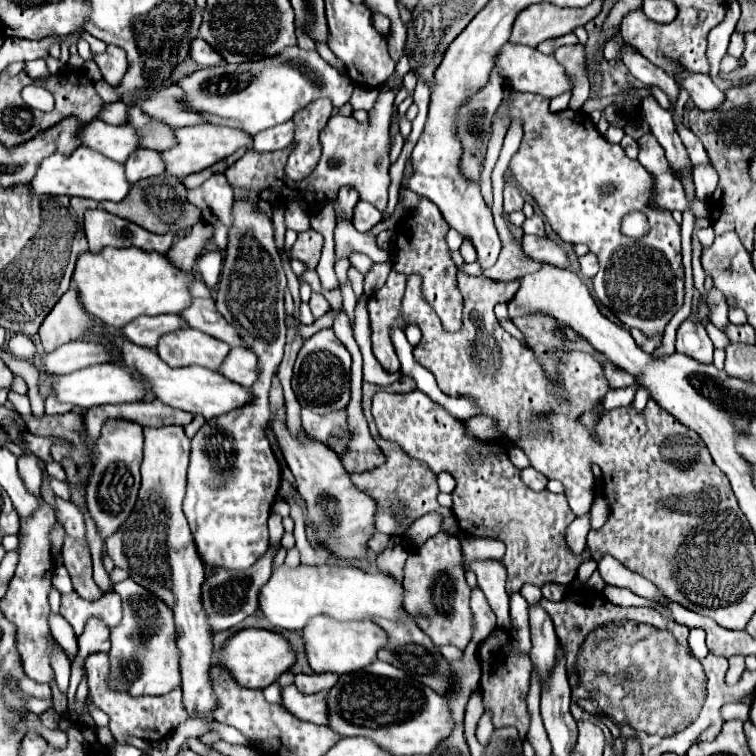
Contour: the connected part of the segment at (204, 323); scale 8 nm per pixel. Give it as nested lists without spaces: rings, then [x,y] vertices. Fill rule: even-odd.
[[[193,298],[191,306],[185,308],[183,312],[179,312],[179,316],[187,322],[187,326],[197,328],[213,338],[219,338],[223,342],[227,342],[231,348],[233,346],[243,346],[237,330],[227,324],[227,320],[217,312],[213,298]]]

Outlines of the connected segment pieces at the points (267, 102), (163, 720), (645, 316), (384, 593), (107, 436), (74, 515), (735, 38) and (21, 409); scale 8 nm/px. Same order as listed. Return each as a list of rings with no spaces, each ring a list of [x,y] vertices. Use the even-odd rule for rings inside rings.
[[[293,46],[287,48],[279,58],[273,56],[259,62],[221,64],[197,70],[181,78],[177,86],[185,92],[185,106],[201,114],[207,124],[227,126],[255,136],[265,128],[291,120],[297,110],[321,96],[331,98],[333,106],[341,108],[349,102],[355,84],[349,80],[349,76],[339,74],[335,68],[323,62],[317,52],[307,52],[299,46]]]
[[[89,654],[85,660],[85,670],[89,678],[89,696],[91,702],[103,710],[111,718],[111,732],[119,744],[123,744],[123,736],[131,734],[143,738],[147,742],[165,740],[181,722],[187,720],[187,710],[183,706],[181,688],[175,688],[167,696],[131,696],[129,692],[117,692],[109,688],[109,670],[107,670],[107,654]]]
[[[515,94],[507,110],[509,118],[523,120],[523,142],[517,154],[511,158],[509,172],[517,184],[529,192],[539,204],[541,212],[549,220],[551,228],[563,242],[587,244],[589,250],[599,258],[599,272],[593,278],[593,290],[601,304],[605,304],[627,328],[639,328],[645,334],[661,332],[669,318],[683,306],[685,282],[683,282],[683,264],[681,264],[681,234],[679,224],[671,218],[667,210],[649,208],[649,196],[653,190],[651,174],[637,162],[627,158],[619,144],[607,142],[595,128],[589,116],[581,110],[563,110],[559,114],[549,112],[547,98],[539,94]],[[633,210],[647,214],[651,230],[639,240],[625,238],[619,232],[621,218]]]
[[[287,564],[273,570],[271,578],[259,592],[259,610],[261,614],[277,628],[285,630],[301,630],[307,620],[315,614],[329,614],[339,620],[365,620],[373,616],[381,618],[397,618],[403,610],[403,586],[397,584],[391,576],[381,572],[363,572],[355,566],[337,566],[337,564],[325,564],[325,566],[297,566],[289,568]]]
[[[109,420],[109,424],[101,430],[93,474],[87,480],[87,506],[103,540],[117,532],[135,508],[141,486],[139,466],[143,460],[143,440],[143,428],[125,420]]]
[[[55,496],[55,506],[57,506],[57,510],[55,510],[57,522],[63,524],[65,532],[69,536],[73,536],[75,540],[85,540],[85,522],[83,522],[83,516],[77,510],[77,506],[59,496]]]
[[[733,32],[727,54],[735,56],[735,58],[741,58],[741,54],[743,54],[743,50],[745,50],[745,38],[743,38],[743,36],[745,36],[745,34],[741,34],[741,32]]]
[[[11,392],[11,394],[9,394],[9,400],[13,400],[15,411],[20,415],[27,416],[27,414],[31,414],[30,401],[27,395]]]

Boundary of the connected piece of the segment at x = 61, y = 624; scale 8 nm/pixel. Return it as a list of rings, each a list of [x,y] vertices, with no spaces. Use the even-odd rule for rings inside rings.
[[[51,614],[51,632],[53,632],[53,636],[57,636],[57,642],[67,652],[69,660],[75,662],[79,648],[77,648],[77,636],[75,636],[71,624],[63,616]]]

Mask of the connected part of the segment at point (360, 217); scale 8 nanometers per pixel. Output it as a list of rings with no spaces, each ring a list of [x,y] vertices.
[[[359,200],[357,206],[355,206],[355,212],[353,212],[353,226],[355,226],[359,232],[367,232],[367,230],[371,230],[375,224],[379,224],[381,218],[383,218],[381,212],[377,212],[377,208],[373,208],[373,204]]]

